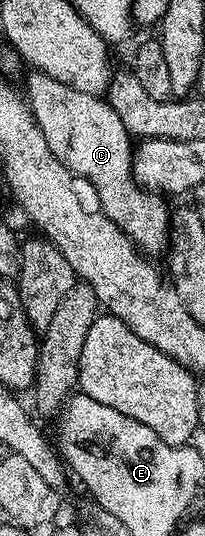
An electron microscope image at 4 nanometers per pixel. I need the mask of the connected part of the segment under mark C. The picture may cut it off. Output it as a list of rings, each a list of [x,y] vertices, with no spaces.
[[[33,71],[28,75],[23,93],[55,159],[95,187],[107,219],[120,227],[142,253],[164,254],[169,244],[171,209],[165,206],[164,196],[142,189],[134,179],[135,149],[132,144],[129,146],[131,135],[123,127],[123,119],[96,93],[75,91],[73,85],[59,83],[46,73]]]

